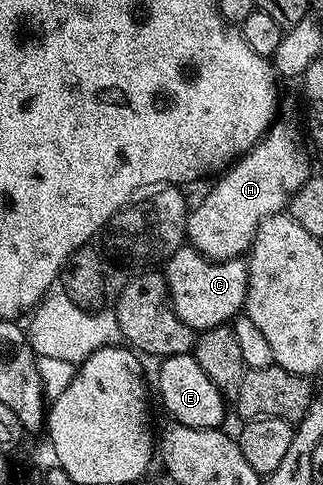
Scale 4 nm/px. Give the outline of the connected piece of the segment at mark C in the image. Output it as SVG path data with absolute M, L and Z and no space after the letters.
M184 246L176 250L170 259L165 261L164 275L166 288L170 292L172 311L195 333L207 332L209 328L220 328L231 323L234 315L246 307L246 287L248 286L247 261L209 260L201 256L194 248Z

